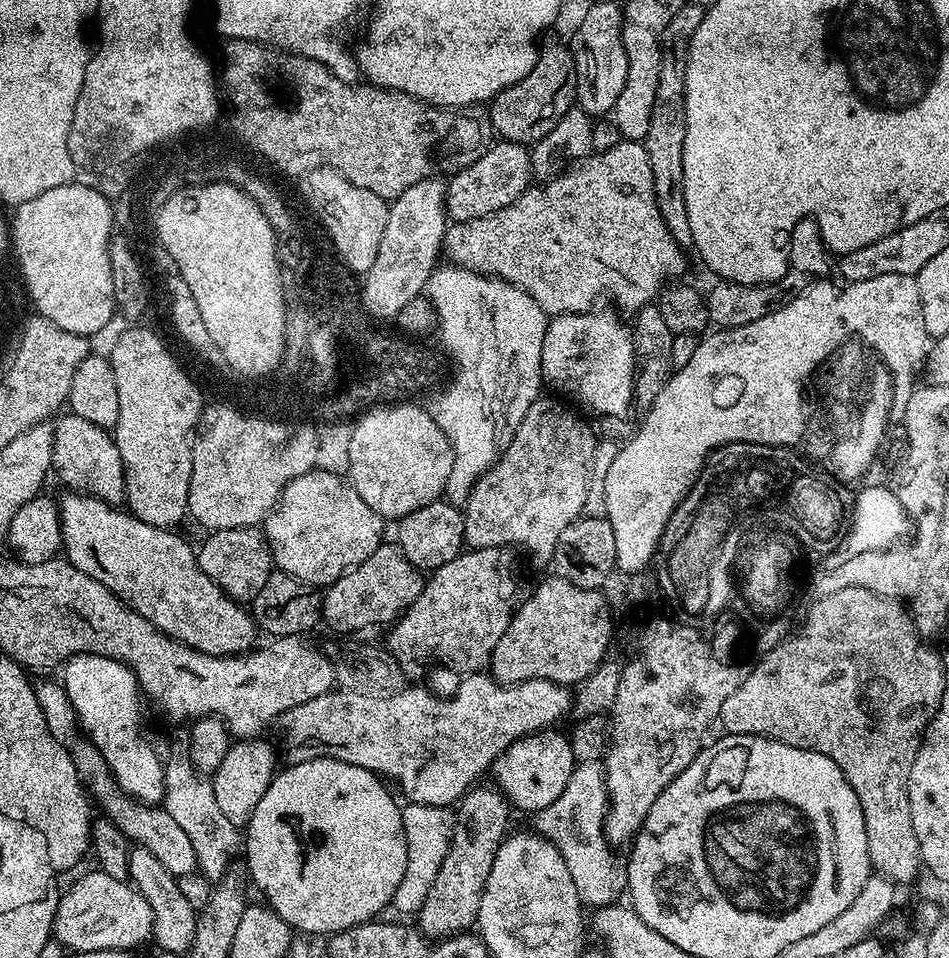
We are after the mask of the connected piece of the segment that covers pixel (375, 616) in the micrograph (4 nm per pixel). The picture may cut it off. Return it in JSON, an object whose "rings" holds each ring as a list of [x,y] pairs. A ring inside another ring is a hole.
{"rings":[[[381,543],[370,558],[356,568],[342,574],[327,585],[322,596],[322,620],[340,632],[360,632],[371,624],[395,621],[405,608],[409,608],[424,589],[425,577],[408,561],[406,554],[395,543]]]}

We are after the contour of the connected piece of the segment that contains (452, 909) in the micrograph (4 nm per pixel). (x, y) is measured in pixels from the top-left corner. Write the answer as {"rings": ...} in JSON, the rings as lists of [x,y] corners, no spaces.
{"rings":[[[489,786],[489,788],[480,787],[469,788],[460,797],[458,807],[455,809],[452,845],[438,870],[438,878],[434,878],[434,886],[430,886],[430,894],[426,894],[426,902],[422,902],[418,913],[418,919],[420,919],[418,928],[425,937],[447,938],[459,936],[467,933],[479,918],[479,906],[482,904],[487,876],[490,874],[491,866],[494,865],[495,855],[498,853],[500,843],[507,835],[508,812],[510,813],[510,805],[505,800],[503,792],[492,786]]]}

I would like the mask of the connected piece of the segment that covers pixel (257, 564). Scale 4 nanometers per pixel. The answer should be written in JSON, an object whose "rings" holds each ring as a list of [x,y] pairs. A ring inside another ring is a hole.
{"rings":[[[259,527],[217,528],[207,533],[204,545],[198,548],[200,569],[218,585],[228,597],[237,602],[251,602],[266,586],[266,578],[274,571],[272,551]]]}

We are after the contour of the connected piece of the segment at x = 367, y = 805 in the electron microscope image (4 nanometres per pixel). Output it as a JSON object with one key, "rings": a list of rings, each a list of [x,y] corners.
{"rings":[[[315,756],[313,760],[292,764],[285,772],[283,769],[273,776],[271,786],[266,790],[266,794],[262,794],[262,802],[254,806],[254,814],[248,819],[248,837],[245,840],[243,837],[242,850],[244,846],[244,852],[248,855],[248,872],[252,875],[253,882],[260,887],[266,904],[281,916],[292,930],[327,937],[329,934],[345,932],[348,928],[375,921],[391,905],[398,890],[398,882],[402,882],[402,874],[406,874],[406,834],[402,830],[401,805],[396,804],[387,787],[389,788],[389,785],[376,773],[362,766],[354,766],[350,762],[336,760],[332,756]]]}

